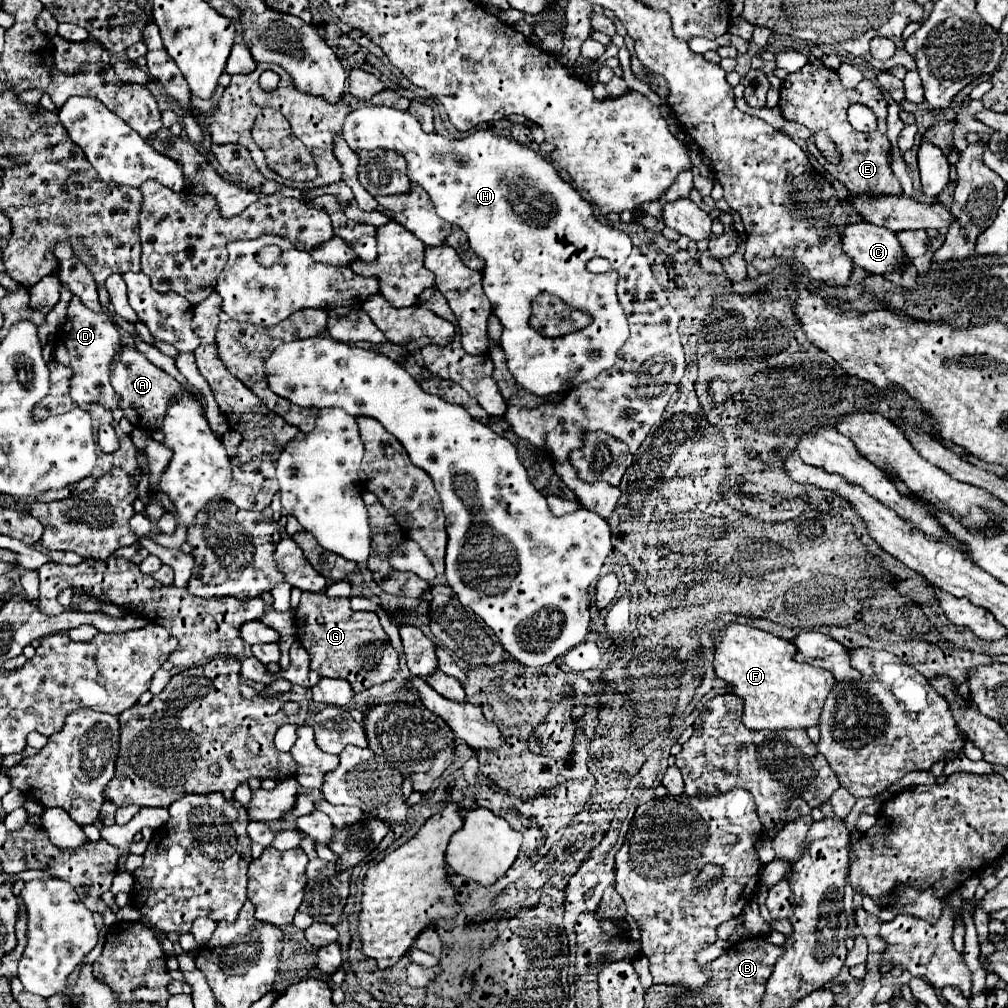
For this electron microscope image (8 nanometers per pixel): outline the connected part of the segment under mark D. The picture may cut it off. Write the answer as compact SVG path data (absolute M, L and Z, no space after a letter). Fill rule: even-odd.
M73 297L69 303L67 321L59 329L55 339L57 339L55 351L53 351L55 361L73 369L71 399L75 399L75 403L81 409L87 409L91 403L101 403L107 409L115 407L119 403L119 397L109 383L109 365L121 347L121 339L111 317L107 313L95 313L83 307L81 299Z

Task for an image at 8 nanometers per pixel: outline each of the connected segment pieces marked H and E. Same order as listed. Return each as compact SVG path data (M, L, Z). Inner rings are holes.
M375 105L353 109L343 123L343 137L347 145L355 151L381 147L403 155L407 161L409 179L419 183L427 191L439 217L449 223L457 223L467 233L471 249L485 259L483 289L495 309L495 315L503 325L503 335L499 341L507 355L507 367L519 381L519 385L541 397L553 393L561 395L579 387L583 381L597 377L603 369L613 367L617 351L629 335L627 317L617 301L615 285L617 285L617 267L623 265L631 253L633 247L631 237L615 227L597 221L591 203L585 201L567 181L563 181L559 171L545 157L541 157L539 153L535 153L533 149L515 139L501 137L491 131L477 131L463 139L449 139L437 133L427 135L423 133L419 121L409 111ZM515 251L523 251L521 261L515 261L513 257ZM593 257L609 259L613 271L601 275L589 273L587 261ZM519 291L553 293L559 299L563 299L569 307L591 313L593 323L579 333L571 333L559 339L547 339L527 325L531 315L529 309L535 297L523 299L519 297Z
M807 63L795 73L789 73L787 79L781 85L781 115L787 121L801 123L805 125L811 133L815 131L825 131L835 145L839 147L843 159L839 165L831 165L825 157L817 157L817 161L825 167L827 173L831 173L837 181L841 181L851 193L859 191L869 191L869 193L883 193L883 195L903 195L901 183L895 177L891 163L889 163L889 153L891 153L891 143L887 139L887 101L881 93L881 87L873 81L863 79L855 89L845 89L839 81L837 71L817 65L817 63ZM853 103L867 105L875 117L877 117L877 129L871 133L861 133L855 131L849 121L847 121L847 107Z

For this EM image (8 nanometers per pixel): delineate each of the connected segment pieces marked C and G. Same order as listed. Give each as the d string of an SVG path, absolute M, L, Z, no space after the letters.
M855 223L841 229L843 251L853 259L855 265L863 267L867 273L891 273L907 257L899 245L895 233L885 227L875 227L871 223Z
M303 593L301 603L297 607L297 615L295 615L295 625L297 625L299 643L311 655L311 669L317 671L321 677L347 679L355 693L361 693L365 689L371 689L373 685L391 681L395 677L395 671L399 669L399 655L393 649L387 633L383 631L377 613L353 611L349 605L349 599L327 597L325 593Z

